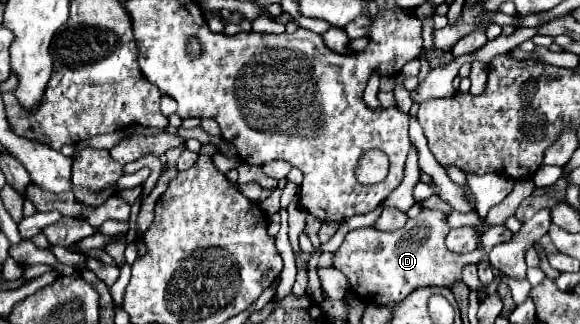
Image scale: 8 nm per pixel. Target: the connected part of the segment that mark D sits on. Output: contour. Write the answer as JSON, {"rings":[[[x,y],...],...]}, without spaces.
{"rings":[[[422,208],[418,218],[408,218],[406,226],[396,232],[378,232],[376,228],[350,230],[334,254],[334,268],[338,268],[350,284],[350,290],[360,296],[366,304],[390,306],[404,300],[410,292],[422,286],[452,288],[454,282],[462,280],[462,270],[468,264],[480,264],[484,254],[488,255],[497,244],[507,242],[513,233],[504,225],[496,225],[484,232],[480,246],[467,254],[448,252],[444,238],[448,236],[448,216]]]}

